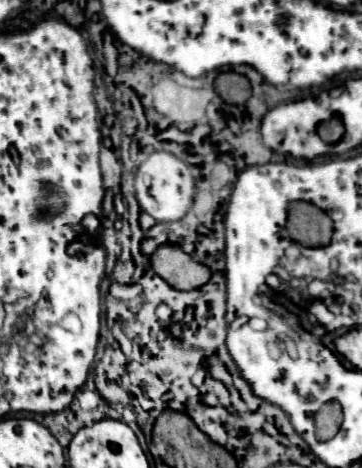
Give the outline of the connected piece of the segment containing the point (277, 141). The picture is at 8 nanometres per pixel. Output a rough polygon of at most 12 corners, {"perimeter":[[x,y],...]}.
{"perimeter":[[317,98],[285,102],[263,116],[263,142],[279,154],[329,152]]}

